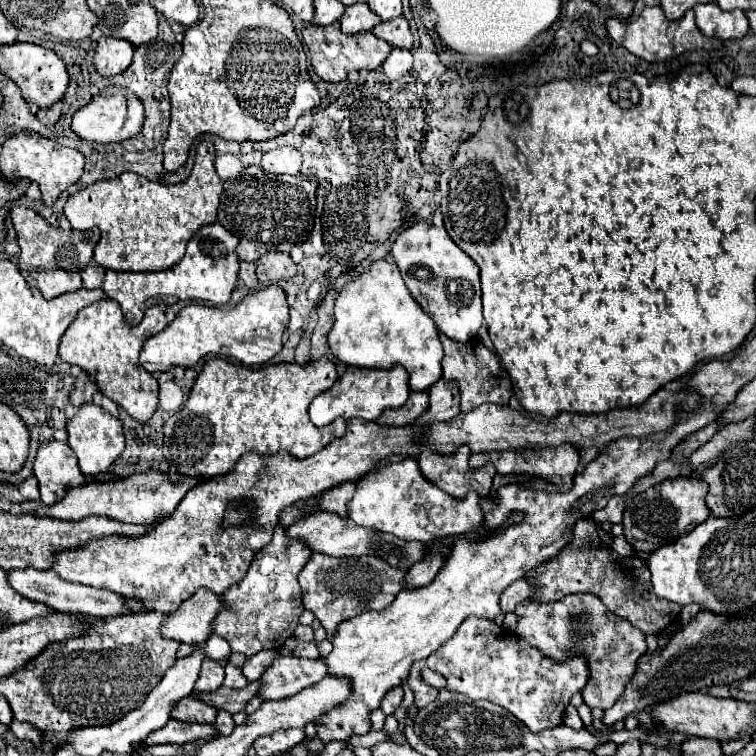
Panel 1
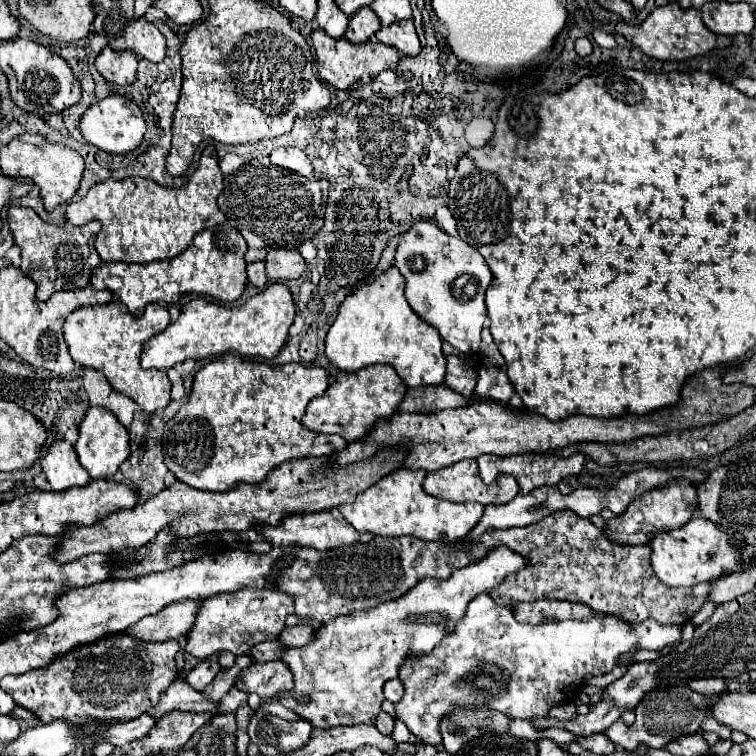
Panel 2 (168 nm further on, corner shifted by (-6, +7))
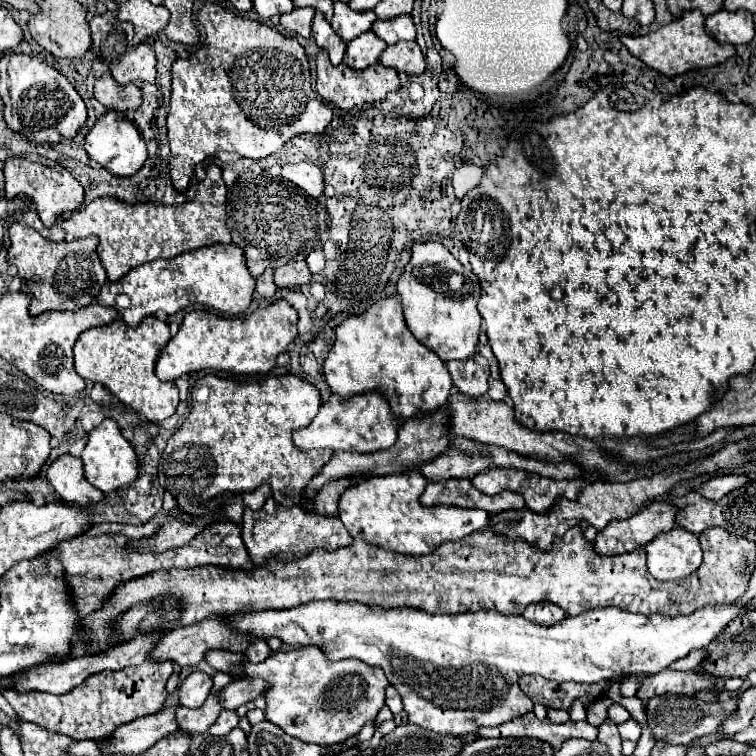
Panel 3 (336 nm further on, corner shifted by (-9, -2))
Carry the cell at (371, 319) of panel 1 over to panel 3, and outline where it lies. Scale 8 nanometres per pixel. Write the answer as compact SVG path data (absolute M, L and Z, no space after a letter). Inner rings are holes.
M397 296L381 298L363 314L349 316L337 326L337 338L325 358L323 376L331 390L343 398L371 390L383 392L391 410L403 418L411 418L419 408L431 412L443 406L453 388L445 362L419 344L407 328Z

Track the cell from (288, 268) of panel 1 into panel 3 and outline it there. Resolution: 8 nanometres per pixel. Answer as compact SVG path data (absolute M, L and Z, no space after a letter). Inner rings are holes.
M289 262L275 270L273 280L277 288L299 288L303 284L311 282L311 272L305 262Z

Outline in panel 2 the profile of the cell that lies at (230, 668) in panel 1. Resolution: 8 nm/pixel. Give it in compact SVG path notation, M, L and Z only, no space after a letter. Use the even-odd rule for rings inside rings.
M232 687L222 699L220 699L220 707L218 713L234 713L242 703L248 701L248 695L244 691L238 691L236 687Z

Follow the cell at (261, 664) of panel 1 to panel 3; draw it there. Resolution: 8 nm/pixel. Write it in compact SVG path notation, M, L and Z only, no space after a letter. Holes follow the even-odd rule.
M219 692L209 694L209 698L205 700L205 704L199 706L199 708L179 706L179 708L177 708L179 730L189 732L189 734L207 732L207 728L211 728L211 724L217 720L217 716L221 714L221 710L223 710L223 708L219 708Z

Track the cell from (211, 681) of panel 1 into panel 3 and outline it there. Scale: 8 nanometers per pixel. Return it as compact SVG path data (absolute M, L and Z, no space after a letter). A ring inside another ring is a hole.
M205 672L189 674L179 686L179 704L187 708L199 708L213 688L213 678Z

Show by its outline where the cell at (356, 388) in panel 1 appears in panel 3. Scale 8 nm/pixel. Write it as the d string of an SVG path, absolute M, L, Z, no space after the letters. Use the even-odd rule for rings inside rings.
M365 392L351 398L331 394L331 398L323 402L319 414L311 420L311 424L293 432L293 442L301 450L331 448L349 452L377 452L395 444L397 430L403 422L405 418L391 414L391 406L381 392Z

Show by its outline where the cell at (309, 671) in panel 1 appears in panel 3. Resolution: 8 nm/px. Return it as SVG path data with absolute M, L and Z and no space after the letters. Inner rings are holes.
M237 678L229 686L221 690L221 704L223 708L237 710L239 706L263 696L267 692L267 682L261 678Z

